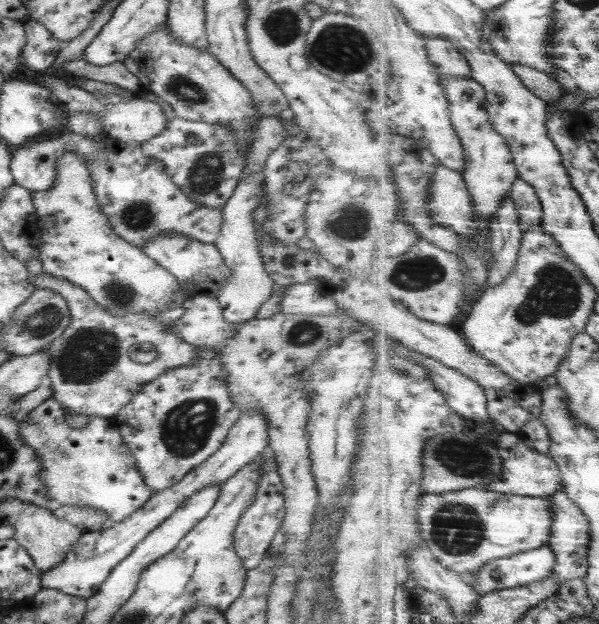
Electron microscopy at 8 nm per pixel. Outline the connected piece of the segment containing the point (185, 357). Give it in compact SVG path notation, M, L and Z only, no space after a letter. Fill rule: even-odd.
M41 270L41 272L30 273L29 281L35 289L55 291L57 295L65 298L69 306L71 322L68 323L65 331L59 337L56 337L41 350L50 355L50 368L46 375L46 381L50 383L52 397L64 407L66 418L75 429L84 428L84 425L90 422L93 416L110 419L118 411L120 412L124 405L127 405L127 402L135 395L136 391L140 390L144 383L153 381L168 369L195 363L198 358L198 349L170 330L170 325L181 319L185 313L185 308L181 305L162 311L157 315L130 313L129 315L117 316L105 311L91 299L91 296L83 288L75 286L64 277L53 277ZM137 343L155 345L158 353L155 360L145 364L131 360L127 351L131 345L137 345Z

